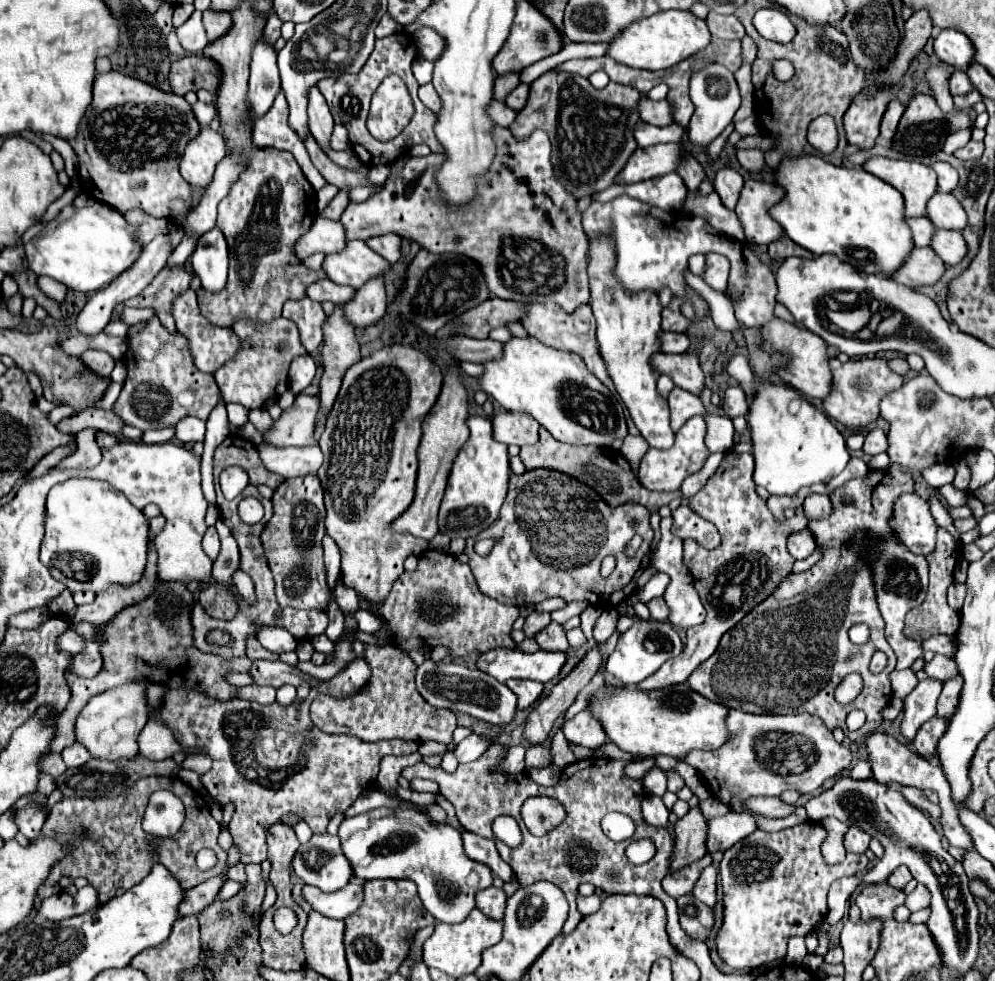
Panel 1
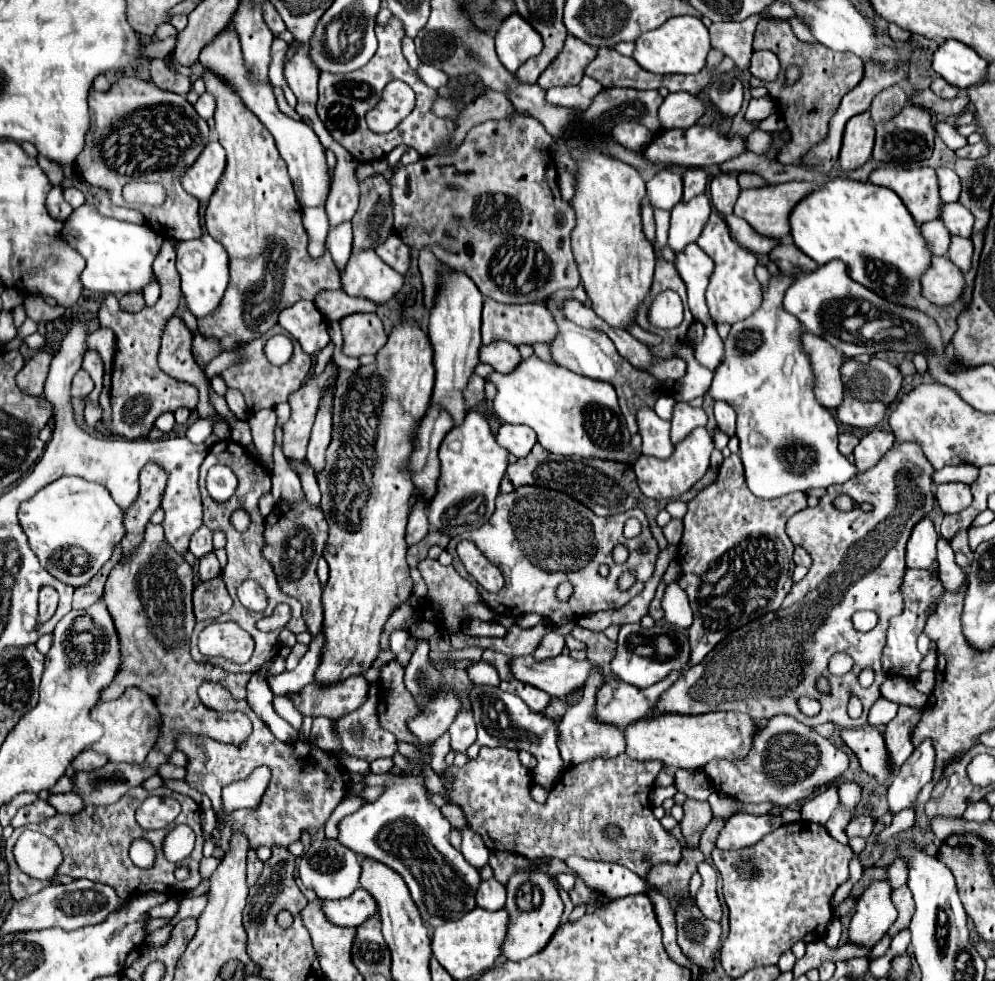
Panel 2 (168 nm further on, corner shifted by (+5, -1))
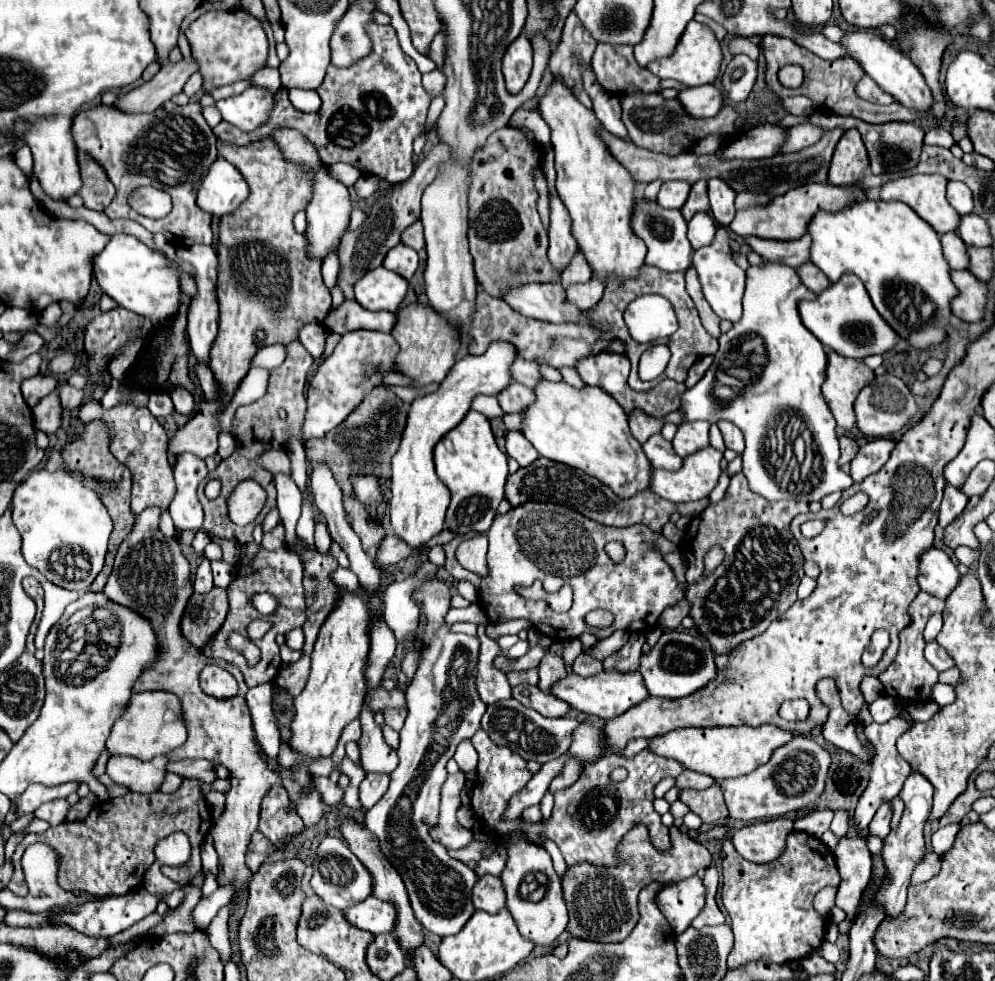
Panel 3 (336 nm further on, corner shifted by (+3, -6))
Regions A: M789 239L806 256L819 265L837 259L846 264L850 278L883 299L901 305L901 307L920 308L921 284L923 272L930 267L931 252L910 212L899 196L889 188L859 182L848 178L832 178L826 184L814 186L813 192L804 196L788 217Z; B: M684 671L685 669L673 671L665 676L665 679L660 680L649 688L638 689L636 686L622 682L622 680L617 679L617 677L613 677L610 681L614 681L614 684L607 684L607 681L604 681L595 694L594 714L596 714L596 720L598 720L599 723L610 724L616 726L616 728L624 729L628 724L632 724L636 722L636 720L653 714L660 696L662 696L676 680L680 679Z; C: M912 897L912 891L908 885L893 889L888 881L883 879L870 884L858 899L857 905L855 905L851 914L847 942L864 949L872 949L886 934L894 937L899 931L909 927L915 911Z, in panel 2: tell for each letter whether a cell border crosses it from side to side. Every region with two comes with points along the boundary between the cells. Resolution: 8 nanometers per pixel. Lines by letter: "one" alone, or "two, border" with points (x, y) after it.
A: one
B: one
C: two, border (892, 888), (890, 898), (897, 911), (897, 915), (887, 933)

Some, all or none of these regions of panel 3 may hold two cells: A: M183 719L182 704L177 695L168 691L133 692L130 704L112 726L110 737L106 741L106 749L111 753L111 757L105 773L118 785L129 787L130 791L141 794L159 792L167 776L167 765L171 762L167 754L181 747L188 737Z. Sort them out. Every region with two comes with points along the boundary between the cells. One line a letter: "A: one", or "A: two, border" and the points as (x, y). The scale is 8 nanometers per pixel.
A: two, border (166, 755), (159, 754), (149, 760), (128, 755), (111, 756)

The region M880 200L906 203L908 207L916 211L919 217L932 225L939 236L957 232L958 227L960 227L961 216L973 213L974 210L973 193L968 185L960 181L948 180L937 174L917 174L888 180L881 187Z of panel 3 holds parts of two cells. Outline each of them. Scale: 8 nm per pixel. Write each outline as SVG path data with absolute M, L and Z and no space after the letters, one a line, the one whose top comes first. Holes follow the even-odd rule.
M917 174L904 176L895 180L888 180L880 191L880 200L886 202L898 201L906 203L908 207L916 211L919 217L932 225L933 229L942 236L946 233L957 232L960 227L961 215L948 203L947 185L949 180L937 174Z
M949 180L947 185L947 198L948 203L952 205L953 209L956 209L959 215L966 216L973 213L973 193L968 185L960 181Z

